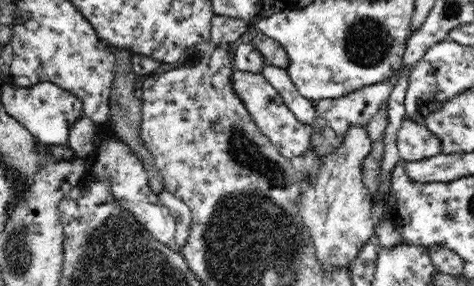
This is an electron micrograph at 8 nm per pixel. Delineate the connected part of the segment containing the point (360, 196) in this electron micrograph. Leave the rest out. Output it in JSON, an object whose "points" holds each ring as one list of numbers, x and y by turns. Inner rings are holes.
{"points":[[358,124,351,126,343,135,343,145,331,157,325,157,325,163,320,165,318,175,315,175,315,183,309,181,311,187,300,193,300,218,311,232,316,259,324,267,348,267,359,254,359,247,373,239,372,199,361,181,361,161,369,155,369,151,371,141,367,131]]}

